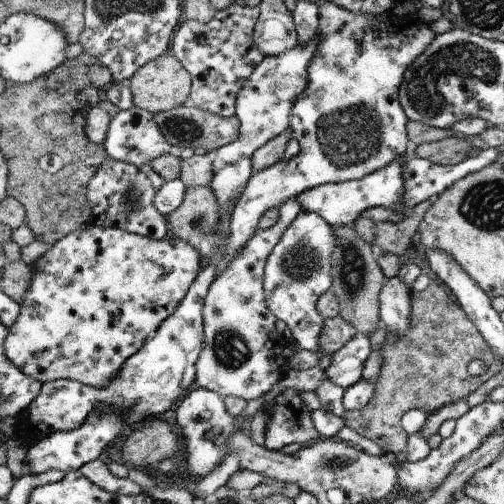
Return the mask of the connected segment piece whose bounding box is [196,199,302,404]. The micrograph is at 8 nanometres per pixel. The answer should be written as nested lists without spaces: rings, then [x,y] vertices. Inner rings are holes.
[[[288,199],[278,208],[277,223],[264,230],[258,227],[241,251],[228,263],[227,269],[216,276],[208,296],[204,297],[202,309],[205,341],[196,364],[198,387],[214,391],[223,398],[228,395],[243,398],[250,404],[253,398],[260,398],[272,389],[272,386],[278,382],[280,374],[282,374],[282,366],[284,366],[284,356],[282,356],[284,340],[280,340],[279,335],[272,338],[272,334],[270,334],[270,332],[277,333],[275,325],[277,318],[270,312],[268,303],[265,301],[265,264],[269,254],[273,252],[274,246],[281,240],[282,233],[293,224],[293,220],[302,212],[302,208],[296,199]]]

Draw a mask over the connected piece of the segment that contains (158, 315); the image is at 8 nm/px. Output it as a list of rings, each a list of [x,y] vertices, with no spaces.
[[[90,225],[81,231],[68,233],[53,247],[50,247],[44,255],[32,264],[33,275],[29,287],[24,293],[23,301],[20,303],[21,312],[12,326],[9,326],[9,336],[5,341],[5,356],[23,371],[26,375],[38,379],[41,383],[58,379],[70,379],[81,383],[86,383],[91,387],[103,387],[108,381],[112,381],[117,376],[118,370],[124,366],[127,358],[137,353],[148,338],[160,328],[166,318],[172,316],[184,300],[186,293],[192,288],[190,284],[197,278],[198,266],[200,266],[200,254],[196,252],[196,247],[189,242],[178,237],[164,237],[163,239],[146,238],[146,236],[129,233],[121,228],[101,227]]]

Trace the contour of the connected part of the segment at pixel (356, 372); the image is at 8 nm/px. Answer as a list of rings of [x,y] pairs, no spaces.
[[[356,333],[339,351],[331,356],[329,365],[324,368],[324,376],[336,386],[348,389],[361,380],[364,362],[370,354],[370,339],[368,335]]]

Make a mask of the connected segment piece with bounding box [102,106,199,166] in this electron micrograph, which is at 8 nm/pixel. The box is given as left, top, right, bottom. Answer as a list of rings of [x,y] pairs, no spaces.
[[[136,106],[127,111],[118,111],[118,114],[112,118],[108,136],[102,144],[108,151],[108,158],[138,166],[148,165],[155,158],[165,154],[173,154],[180,159],[199,154],[192,147],[171,145],[160,132],[157,122],[154,122],[153,114]]]

